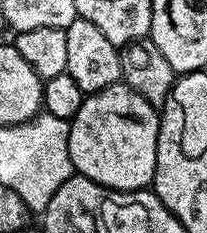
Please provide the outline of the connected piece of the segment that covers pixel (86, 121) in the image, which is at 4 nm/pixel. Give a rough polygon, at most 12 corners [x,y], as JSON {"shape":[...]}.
{"shape":[[119,81],[69,120],[75,172],[145,191],[159,112]]}

